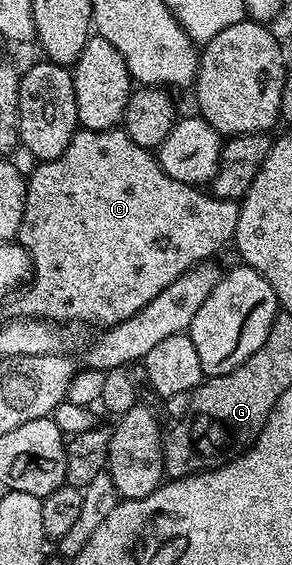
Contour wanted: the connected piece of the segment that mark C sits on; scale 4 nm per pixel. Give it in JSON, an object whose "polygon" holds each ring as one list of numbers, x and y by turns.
{"polygon":[[123,127,107,128,101,132,95,132,89,128,77,130,72,136,70,146,58,158,37,163,31,176,27,177,28,193,26,194,26,206,22,214,22,226,18,242,28,251,28,257,32,259,32,271,30,273,30,285,32,289,24,296,20,308,25,317,39,318,46,321,65,322,64,320,89,320,99,326,111,326,121,324,126,318,136,315,152,301,162,289,170,286,182,273,190,268,195,268,201,262,213,259,219,248,224,248,233,243,236,227,238,226,239,203,235,200,223,200,217,196,201,190,195,184,178,182,170,178,162,170,159,159,149,149,138,146,128,137]]}

